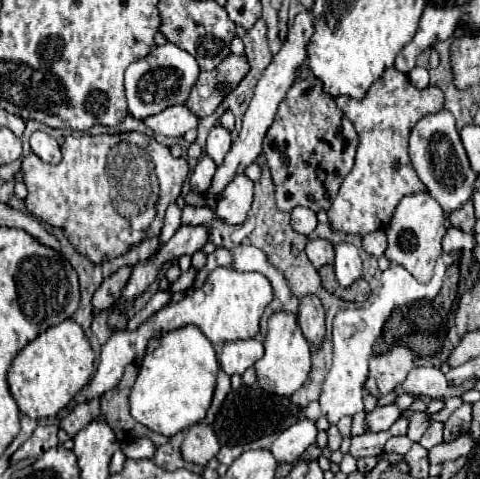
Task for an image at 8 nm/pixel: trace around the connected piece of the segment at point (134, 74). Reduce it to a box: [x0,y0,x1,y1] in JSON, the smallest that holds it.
[124,43,198,119]

